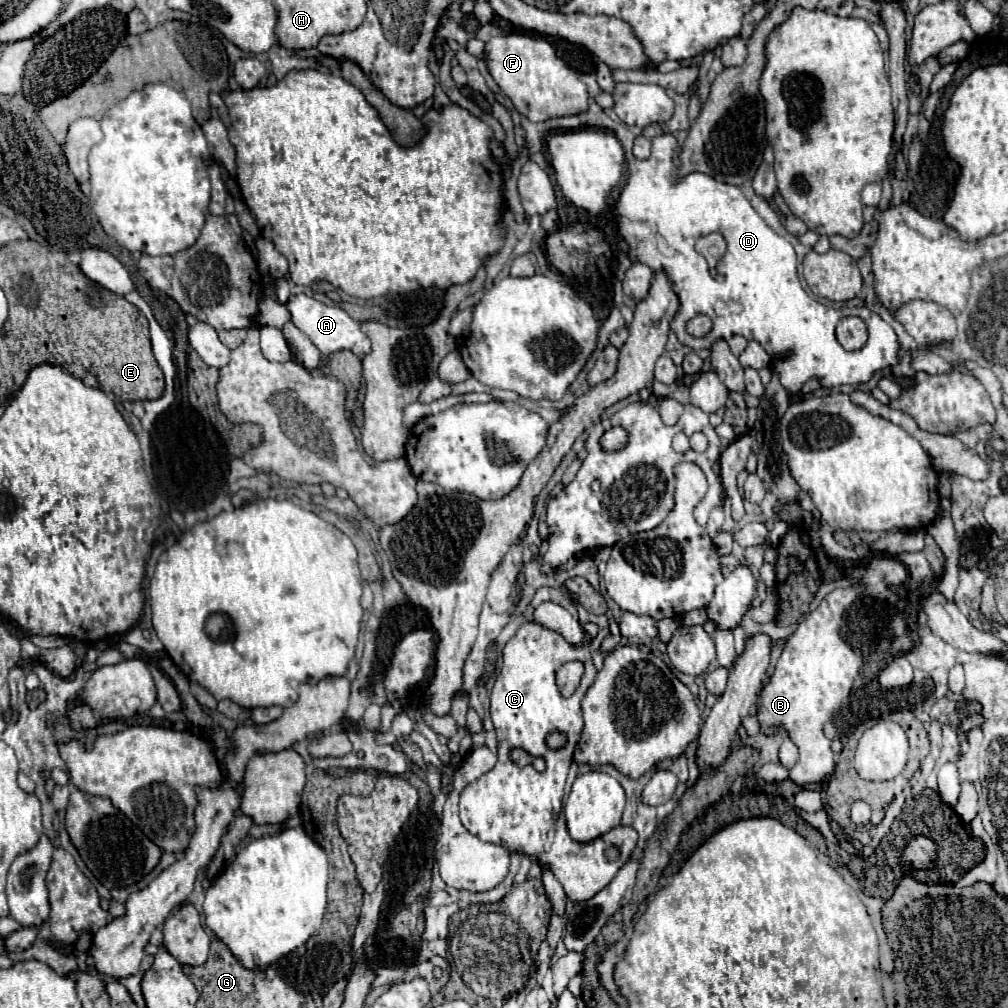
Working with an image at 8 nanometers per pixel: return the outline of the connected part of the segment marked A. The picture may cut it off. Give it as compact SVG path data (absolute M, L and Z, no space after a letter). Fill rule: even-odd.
M302 293L302 295L292 297L286 303L286 307L292 315L292 323L318 347L318 351L320 351L320 367L318 369L324 369L328 365L328 357L340 349L350 349L358 357L366 357L370 353L370 339L360 331L360 323L354 321L338 305L324 305L324 303L316 301L314 297L308 297Z

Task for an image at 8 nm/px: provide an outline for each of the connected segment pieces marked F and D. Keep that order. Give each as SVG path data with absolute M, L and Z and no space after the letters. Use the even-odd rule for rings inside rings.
M524 33L492 37L486 41L484 61L500 91L508 95L514 109L530 121L546 121L550 117L582 113L588 107L586 85L570 67L566 67L562 59L556 57L554 47L542 37Z
M660 135L652 139L652 155L646 161L630 161L630 175L628 183L620 193L620 199L616 201L614 213L618 215L618 227L620 235L626 239L632 251L632 261L644 261L654 271L668 273L678 297L680 297L680 311L672 321L672 329L676 331L682 345L688 345L690 349L710 349L716 341L716 337L730 339L732 335L742 335L748 341L758 341L770 355L778 355L774 359L772 369L778 373L780 383L790 391L798 393L806 381L812 377L820 379L820 385L826 389L834 389L840 385L860 385L868 383L874 373L894 367L900 363L900 343L896 331L880 319L880 315L872 313L866 307L842 307L832 309L826 305L820 305L816 299L812 299L798 279L798 263L794 247L780 235L776 235L762 217L752 209L748 199L742 195L740 187L718 183L716 179L692 173L684 177L678 185L674 185L676 177L676 163L674 163L674 147L676 139L672 135ZM718 233L726 239L726 253L716 265L716 277L712 277L706 259L696 253L694 245L700 237ZM696 315L708 315L714 321L714 329L704 339L694 339L686 333L688 319ZM858 315L864 319L868 327L868 343L860 351L844 351L842 345L836 341L834 327L842 317Z

